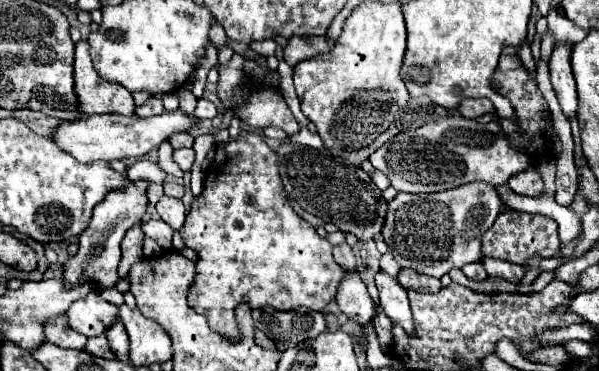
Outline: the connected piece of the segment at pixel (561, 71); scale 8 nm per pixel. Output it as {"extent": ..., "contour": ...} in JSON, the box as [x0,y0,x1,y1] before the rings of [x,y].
{"extent":[550,42,578,120],"contour":[[[558,42],[554,46],[554,52],[550,56],[550,76],[552,76],[552,86],[556,90],[562,112],[566,114],[566,118],[572,120],[578,108],[578,94],[576,94],[572,68],[570,68],[570,54],[572,54],[572,44]]]}

